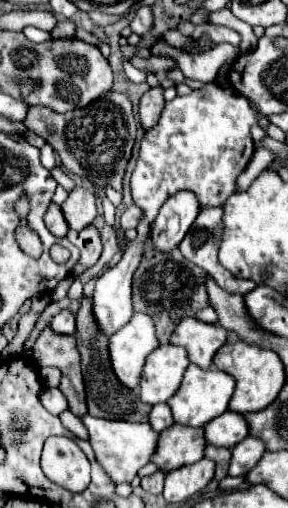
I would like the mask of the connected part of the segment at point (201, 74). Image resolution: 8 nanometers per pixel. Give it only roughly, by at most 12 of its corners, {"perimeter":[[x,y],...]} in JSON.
{"perimeter":[[161,40],[151,54],[172,58],[187,79],[215,81],[233,45],[191,54]]}

